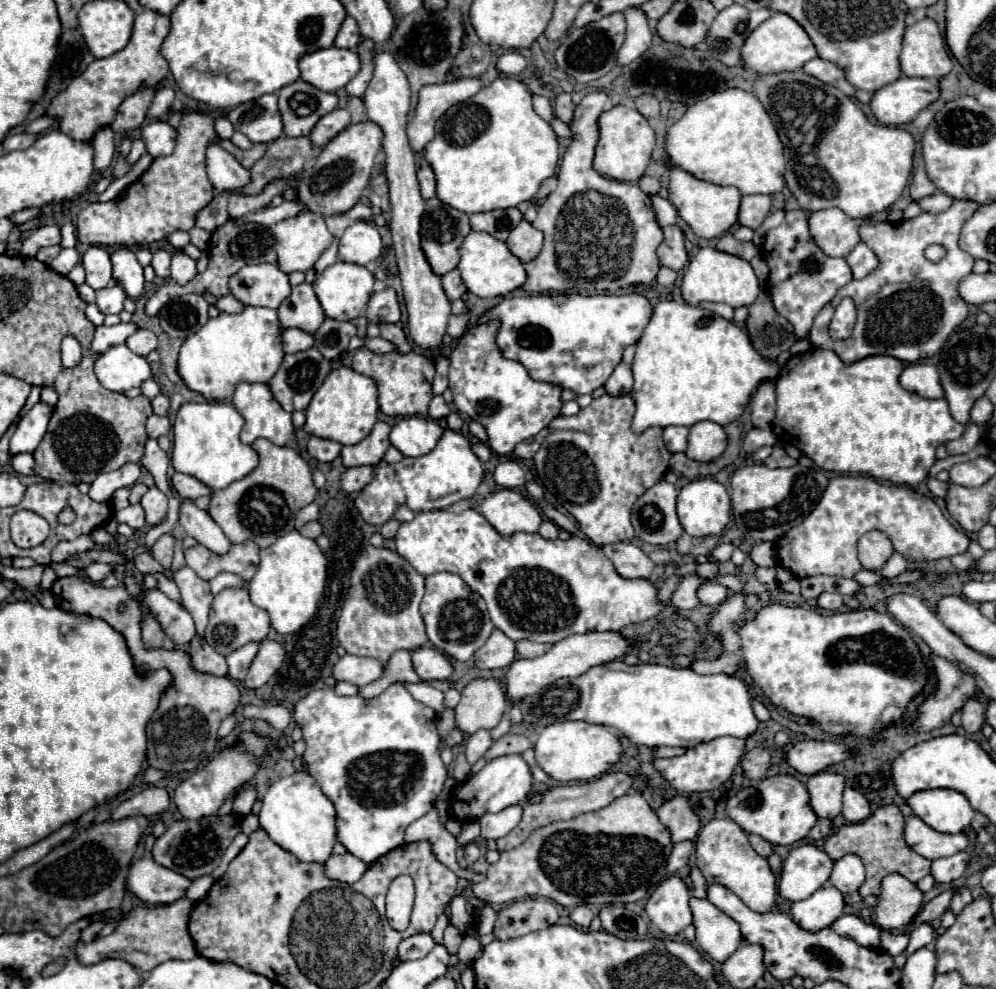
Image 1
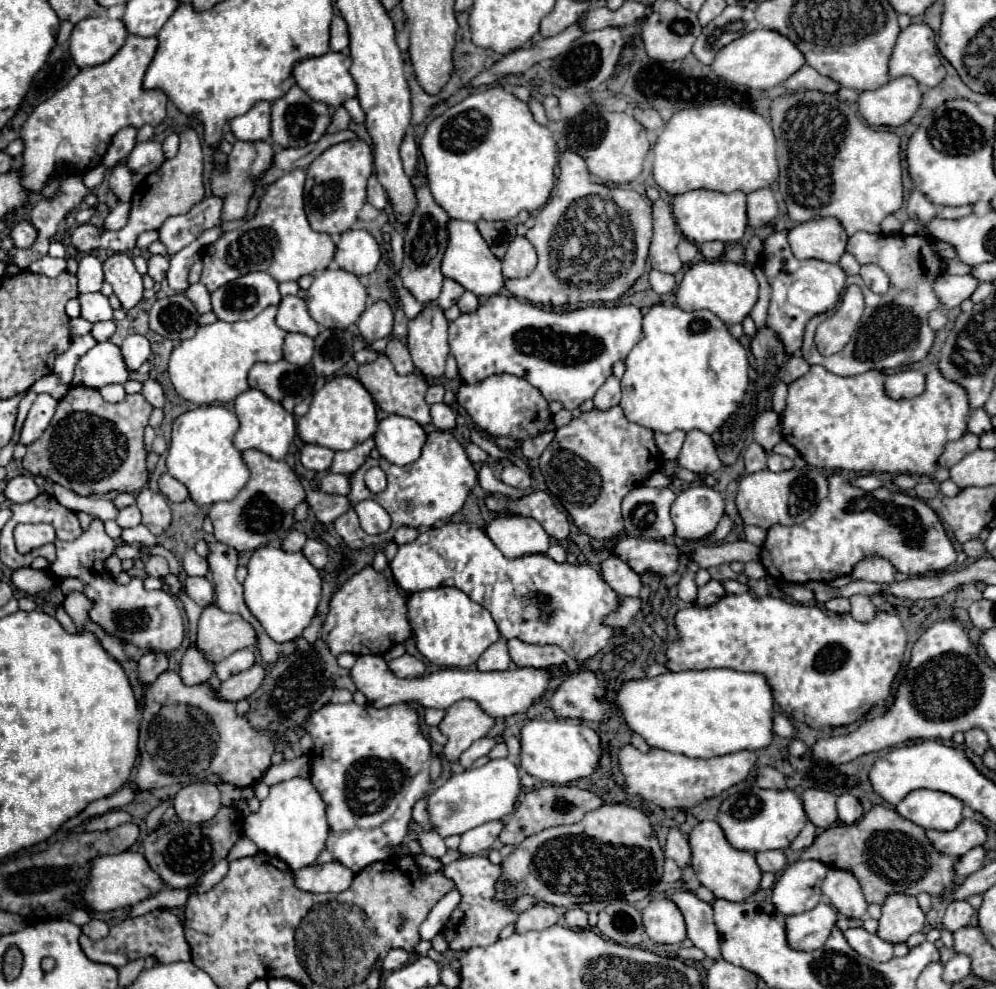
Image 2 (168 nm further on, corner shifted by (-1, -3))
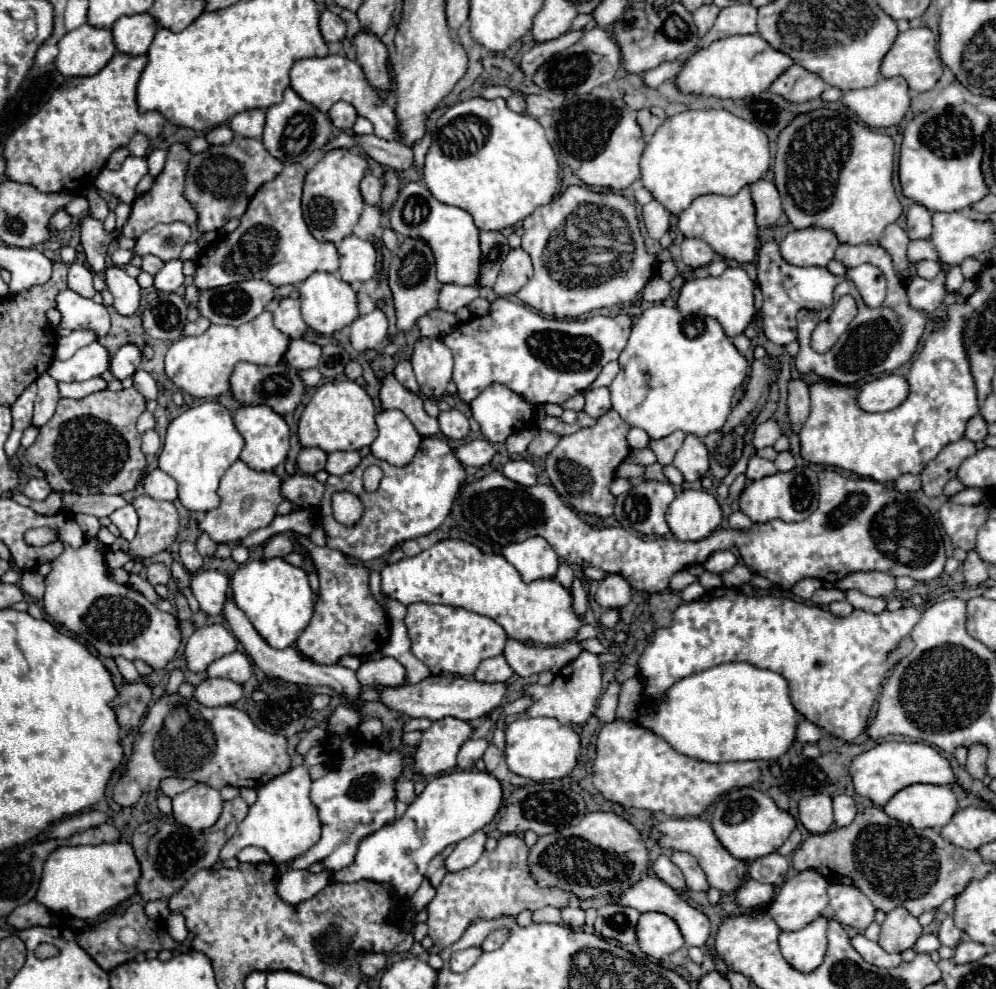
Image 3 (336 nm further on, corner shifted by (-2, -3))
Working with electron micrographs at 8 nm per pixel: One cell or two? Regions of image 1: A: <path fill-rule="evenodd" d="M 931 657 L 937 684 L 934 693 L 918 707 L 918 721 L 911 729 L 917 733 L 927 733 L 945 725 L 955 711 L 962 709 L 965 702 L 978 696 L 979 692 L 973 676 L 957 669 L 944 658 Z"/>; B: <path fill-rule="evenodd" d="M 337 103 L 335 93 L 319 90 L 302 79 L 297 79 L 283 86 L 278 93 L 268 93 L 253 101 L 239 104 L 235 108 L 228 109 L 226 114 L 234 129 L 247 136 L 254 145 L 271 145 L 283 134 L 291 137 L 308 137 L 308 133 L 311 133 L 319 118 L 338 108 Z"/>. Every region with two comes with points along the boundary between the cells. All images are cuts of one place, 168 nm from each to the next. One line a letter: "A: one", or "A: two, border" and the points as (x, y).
A: one
B: two, border (278, 93), (277, 104), (284, 133)

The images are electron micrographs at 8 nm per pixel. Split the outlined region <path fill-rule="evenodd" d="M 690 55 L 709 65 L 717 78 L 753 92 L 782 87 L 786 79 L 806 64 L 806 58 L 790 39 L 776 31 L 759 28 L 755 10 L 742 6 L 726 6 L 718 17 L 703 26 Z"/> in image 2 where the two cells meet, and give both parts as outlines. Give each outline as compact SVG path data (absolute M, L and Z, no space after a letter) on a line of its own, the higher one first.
M726 6L718 17L703 26L690 55L703 64L711 65L713 56L720 51L721 47L755 29L759 29L755 10L742 6Z
M759 28L721 47L720 51L713 56L709 66L713 74L716 74L717 78L724 79L724 82L753 92L769 92L782 87L784 81L794 75L804 64L806 64L806 58L790 39L777 34L776 31Z

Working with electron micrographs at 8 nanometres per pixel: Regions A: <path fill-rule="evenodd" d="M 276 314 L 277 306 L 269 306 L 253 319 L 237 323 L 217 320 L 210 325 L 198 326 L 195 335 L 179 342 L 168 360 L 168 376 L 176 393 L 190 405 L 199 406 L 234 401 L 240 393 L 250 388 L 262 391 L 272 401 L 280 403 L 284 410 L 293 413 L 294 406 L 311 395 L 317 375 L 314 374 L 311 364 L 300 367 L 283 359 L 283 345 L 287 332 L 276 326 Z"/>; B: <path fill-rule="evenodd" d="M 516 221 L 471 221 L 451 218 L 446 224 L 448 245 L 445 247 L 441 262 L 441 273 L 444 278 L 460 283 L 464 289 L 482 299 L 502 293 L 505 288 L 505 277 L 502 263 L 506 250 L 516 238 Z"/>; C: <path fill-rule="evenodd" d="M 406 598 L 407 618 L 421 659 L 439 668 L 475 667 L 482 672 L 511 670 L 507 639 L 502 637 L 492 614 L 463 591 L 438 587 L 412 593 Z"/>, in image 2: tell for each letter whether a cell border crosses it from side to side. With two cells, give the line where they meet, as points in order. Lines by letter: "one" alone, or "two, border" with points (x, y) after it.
A: two, border (282, 359), (280, 358), (274, 362), (257, 362), (247, 372), (247, 384), (249, 387)
B: two, border (477, 224), (477, 231), (491, 252), (500, 260)
C: two, border (502, 638), (496, 640), (477, 659), (474, 666)

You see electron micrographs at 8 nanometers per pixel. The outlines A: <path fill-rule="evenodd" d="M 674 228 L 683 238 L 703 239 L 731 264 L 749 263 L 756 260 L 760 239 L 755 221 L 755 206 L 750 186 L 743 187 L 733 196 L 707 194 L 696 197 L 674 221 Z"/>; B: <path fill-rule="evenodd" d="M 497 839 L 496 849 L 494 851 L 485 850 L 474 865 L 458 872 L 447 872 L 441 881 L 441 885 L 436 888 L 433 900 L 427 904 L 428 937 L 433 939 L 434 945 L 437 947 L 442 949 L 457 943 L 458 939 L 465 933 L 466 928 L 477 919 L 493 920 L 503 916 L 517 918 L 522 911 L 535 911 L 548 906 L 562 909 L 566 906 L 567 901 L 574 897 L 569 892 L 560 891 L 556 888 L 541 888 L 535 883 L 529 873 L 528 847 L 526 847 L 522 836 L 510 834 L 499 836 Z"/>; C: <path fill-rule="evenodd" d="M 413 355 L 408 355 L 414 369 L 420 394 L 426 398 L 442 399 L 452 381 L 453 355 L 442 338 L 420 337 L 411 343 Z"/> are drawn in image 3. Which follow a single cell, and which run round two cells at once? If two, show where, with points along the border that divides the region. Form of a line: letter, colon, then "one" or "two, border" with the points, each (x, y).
A: one
B: one
C: one

